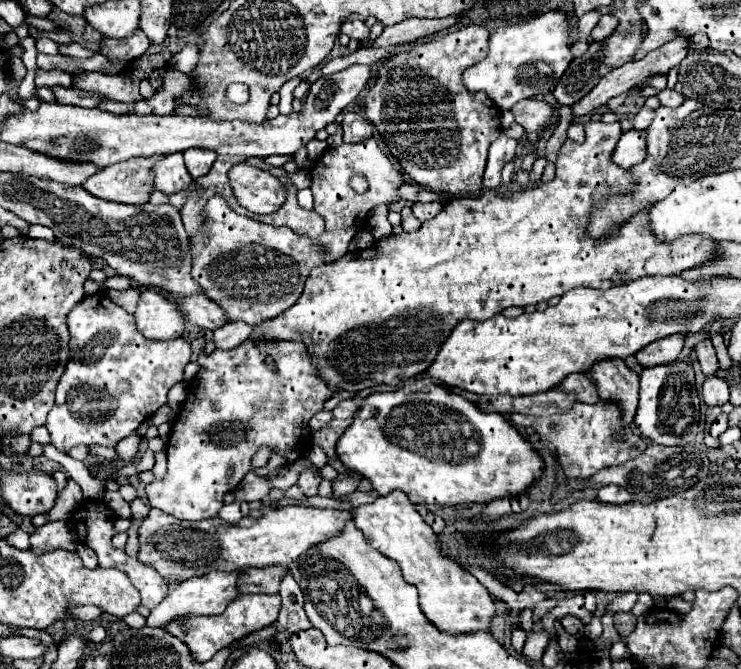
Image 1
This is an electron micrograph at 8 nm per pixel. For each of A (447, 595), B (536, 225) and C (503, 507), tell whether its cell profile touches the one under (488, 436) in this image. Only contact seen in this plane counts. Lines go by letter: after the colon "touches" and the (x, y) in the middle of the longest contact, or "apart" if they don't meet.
A: touches (402, 492)
B: touches (412, 378)
C: touches (497, 498)

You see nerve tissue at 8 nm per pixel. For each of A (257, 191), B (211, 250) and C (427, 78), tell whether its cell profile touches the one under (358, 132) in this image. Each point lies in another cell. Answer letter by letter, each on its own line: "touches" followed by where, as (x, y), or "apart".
A: apart
B: touches (358, 141)
C: touches (368, 120)

